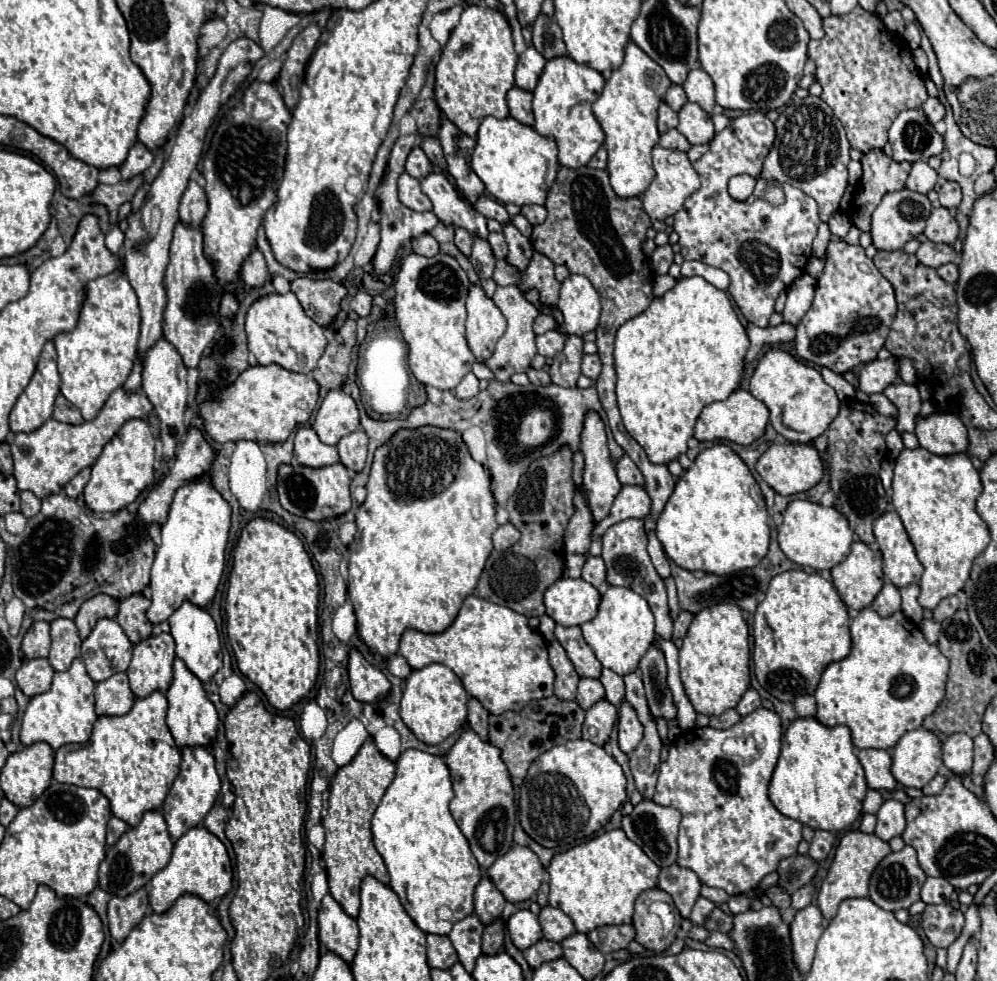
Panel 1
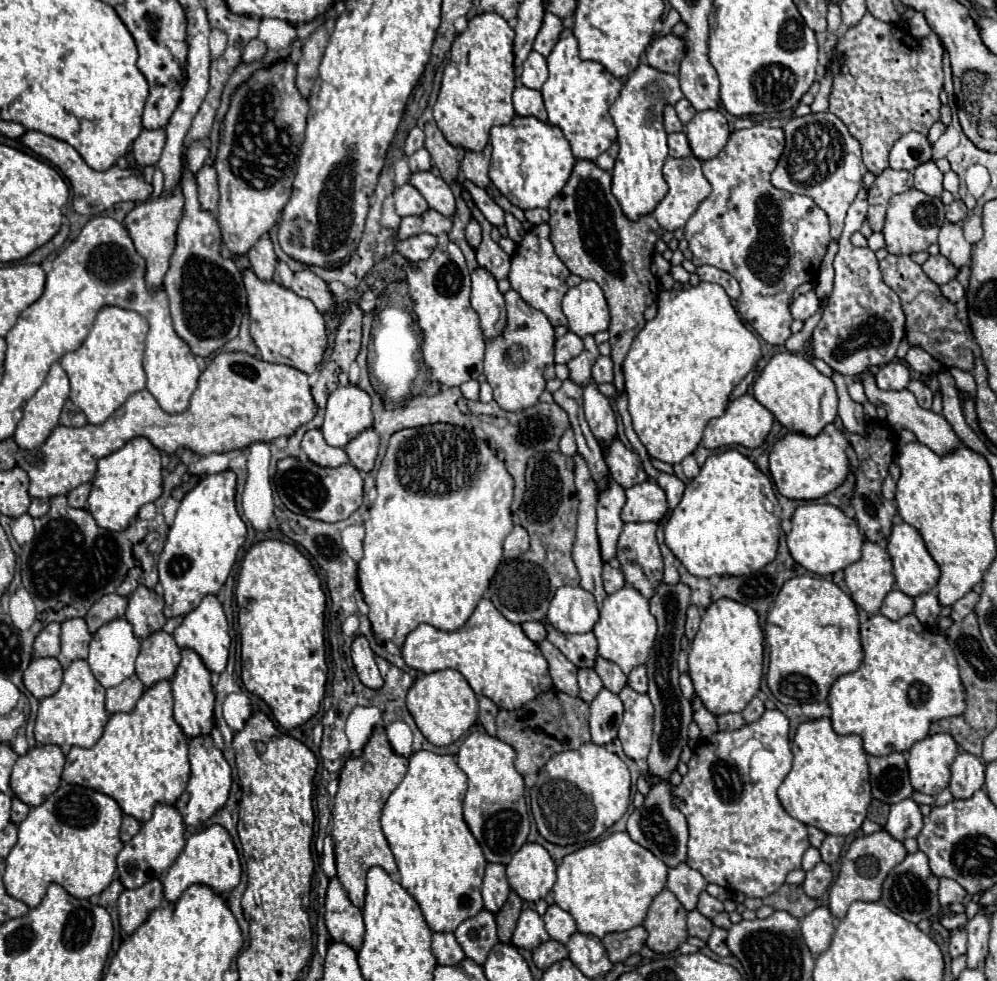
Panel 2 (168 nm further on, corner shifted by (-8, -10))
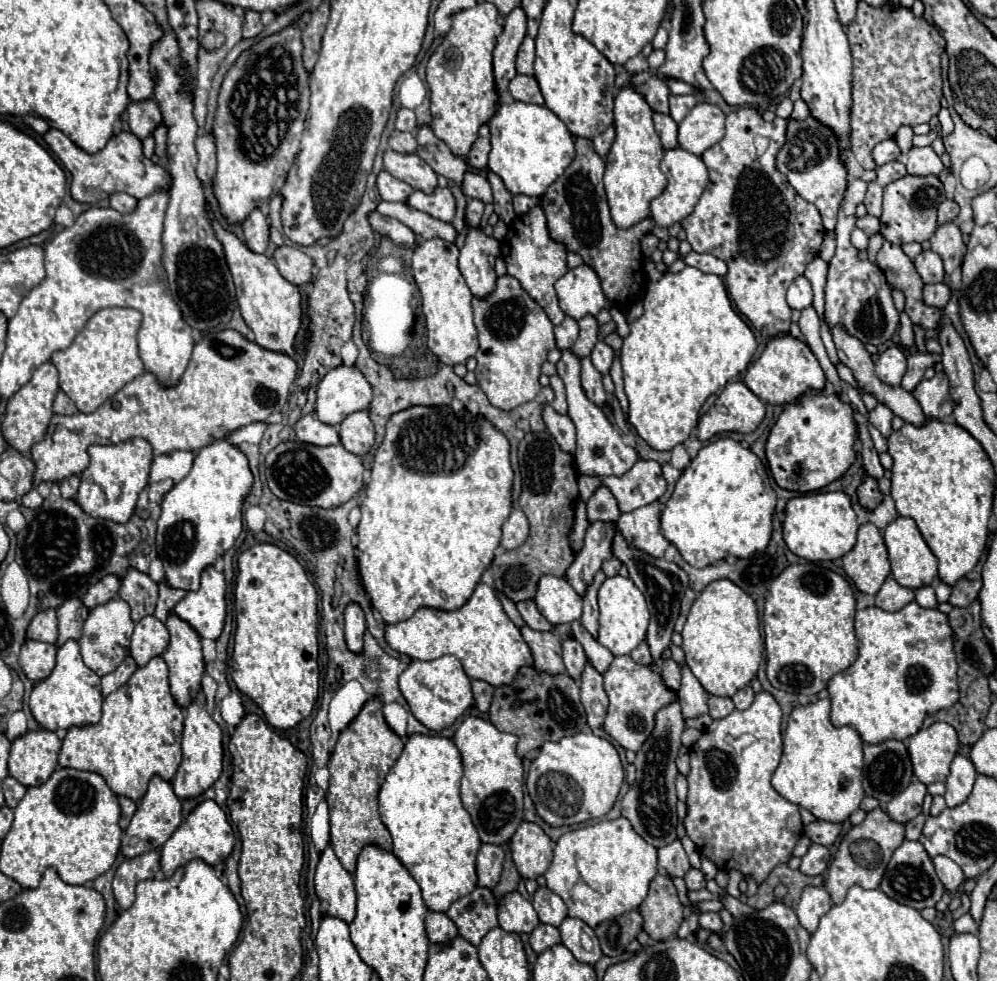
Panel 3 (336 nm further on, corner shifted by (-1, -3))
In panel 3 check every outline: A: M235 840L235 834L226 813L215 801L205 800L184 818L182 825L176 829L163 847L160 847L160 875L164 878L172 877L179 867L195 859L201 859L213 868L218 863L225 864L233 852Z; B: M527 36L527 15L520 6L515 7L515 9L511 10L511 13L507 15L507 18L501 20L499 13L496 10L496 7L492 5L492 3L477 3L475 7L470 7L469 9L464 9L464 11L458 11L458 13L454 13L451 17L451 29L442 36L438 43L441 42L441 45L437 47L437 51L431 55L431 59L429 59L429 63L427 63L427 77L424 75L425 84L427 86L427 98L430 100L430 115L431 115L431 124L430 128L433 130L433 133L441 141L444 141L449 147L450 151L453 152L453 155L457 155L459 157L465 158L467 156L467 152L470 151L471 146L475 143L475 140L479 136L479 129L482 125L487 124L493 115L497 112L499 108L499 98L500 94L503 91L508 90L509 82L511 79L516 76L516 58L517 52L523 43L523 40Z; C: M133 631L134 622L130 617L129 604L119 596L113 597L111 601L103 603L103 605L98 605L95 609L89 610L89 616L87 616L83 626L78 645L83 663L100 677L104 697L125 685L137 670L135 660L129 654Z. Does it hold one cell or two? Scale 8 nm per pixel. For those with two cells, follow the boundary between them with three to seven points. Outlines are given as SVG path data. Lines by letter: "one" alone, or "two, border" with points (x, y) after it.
A: one
B: two, border (502, 20), (502, 30), (496, 39), (496, 44), (492, 51), (494, 84), (499, 94)
C: two, border (129, 656), (112, 671), (100, 678)

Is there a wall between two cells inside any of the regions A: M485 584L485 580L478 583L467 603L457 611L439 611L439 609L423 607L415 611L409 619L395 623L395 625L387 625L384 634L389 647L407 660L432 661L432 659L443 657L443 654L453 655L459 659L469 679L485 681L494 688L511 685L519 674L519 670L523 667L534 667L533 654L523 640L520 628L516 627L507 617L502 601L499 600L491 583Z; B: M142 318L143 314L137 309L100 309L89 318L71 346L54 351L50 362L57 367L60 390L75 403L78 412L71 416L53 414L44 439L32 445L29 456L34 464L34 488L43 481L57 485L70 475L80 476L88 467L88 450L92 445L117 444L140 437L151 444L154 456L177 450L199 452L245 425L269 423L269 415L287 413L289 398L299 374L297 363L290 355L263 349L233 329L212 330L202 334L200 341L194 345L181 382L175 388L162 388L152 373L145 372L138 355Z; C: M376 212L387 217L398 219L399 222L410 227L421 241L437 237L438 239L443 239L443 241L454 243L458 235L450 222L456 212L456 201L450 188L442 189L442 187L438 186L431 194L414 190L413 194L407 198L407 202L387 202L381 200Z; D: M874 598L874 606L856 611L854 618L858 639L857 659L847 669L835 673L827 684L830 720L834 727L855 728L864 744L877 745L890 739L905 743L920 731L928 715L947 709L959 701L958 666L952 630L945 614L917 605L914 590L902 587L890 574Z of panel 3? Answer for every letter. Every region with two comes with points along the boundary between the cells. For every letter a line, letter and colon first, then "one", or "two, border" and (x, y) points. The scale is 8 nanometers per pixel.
A: one
B: two, border (144, 372), (129, 380), (95, 410), (86, 413), (78, 412)
C: two, border (407, 202), (411, 208), (449, 222)
D: two, border (913, 600), (897, 610), (891, 611), (874, 606)

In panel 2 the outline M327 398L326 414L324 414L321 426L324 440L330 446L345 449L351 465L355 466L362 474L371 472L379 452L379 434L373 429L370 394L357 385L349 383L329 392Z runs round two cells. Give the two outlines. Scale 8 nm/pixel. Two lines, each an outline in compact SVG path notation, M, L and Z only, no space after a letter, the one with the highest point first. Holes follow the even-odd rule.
M352 383L341 385L327 398L321 431L330 446L345 449L352 438L373 427L372 399L362 388Z
M373 427L363 430L357 438L352 438L346 444L345 451L351 465L362 474L369 473L374 468L378 456L379 434Z

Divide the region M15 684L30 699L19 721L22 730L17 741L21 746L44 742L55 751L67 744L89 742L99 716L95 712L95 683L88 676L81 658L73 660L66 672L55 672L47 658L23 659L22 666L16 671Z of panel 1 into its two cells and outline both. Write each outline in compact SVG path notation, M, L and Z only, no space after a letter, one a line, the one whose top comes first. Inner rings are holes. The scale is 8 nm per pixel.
M47 658L23 659L22 666L16 671L15 684L31 699L50 690L54 674Z
M81 658L73 660L66 672L55 672L50 690L34 696L29 701L28 708L19 721L22 730L17 741L21 746L44 742L55 751L67 744L80 745L89 742L99 716L95 712L95 683L88 676Z

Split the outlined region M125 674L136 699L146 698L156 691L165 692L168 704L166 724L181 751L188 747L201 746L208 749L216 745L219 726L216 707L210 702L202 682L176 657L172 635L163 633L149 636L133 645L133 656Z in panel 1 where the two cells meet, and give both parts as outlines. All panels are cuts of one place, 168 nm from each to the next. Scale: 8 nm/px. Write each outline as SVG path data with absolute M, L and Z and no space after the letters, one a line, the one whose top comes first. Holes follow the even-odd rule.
M169 633L149 636L133 645L133 656L125 674L136 699L146 698L152 692L168 691L175 659L175 641Z
M176 657L173 665L173 679L166 691L168 710L166 724L174 738L176 746L184 748L201 746L204 748L216 745L219 717L216 707L208 698L202 682L186 668L184 662Z

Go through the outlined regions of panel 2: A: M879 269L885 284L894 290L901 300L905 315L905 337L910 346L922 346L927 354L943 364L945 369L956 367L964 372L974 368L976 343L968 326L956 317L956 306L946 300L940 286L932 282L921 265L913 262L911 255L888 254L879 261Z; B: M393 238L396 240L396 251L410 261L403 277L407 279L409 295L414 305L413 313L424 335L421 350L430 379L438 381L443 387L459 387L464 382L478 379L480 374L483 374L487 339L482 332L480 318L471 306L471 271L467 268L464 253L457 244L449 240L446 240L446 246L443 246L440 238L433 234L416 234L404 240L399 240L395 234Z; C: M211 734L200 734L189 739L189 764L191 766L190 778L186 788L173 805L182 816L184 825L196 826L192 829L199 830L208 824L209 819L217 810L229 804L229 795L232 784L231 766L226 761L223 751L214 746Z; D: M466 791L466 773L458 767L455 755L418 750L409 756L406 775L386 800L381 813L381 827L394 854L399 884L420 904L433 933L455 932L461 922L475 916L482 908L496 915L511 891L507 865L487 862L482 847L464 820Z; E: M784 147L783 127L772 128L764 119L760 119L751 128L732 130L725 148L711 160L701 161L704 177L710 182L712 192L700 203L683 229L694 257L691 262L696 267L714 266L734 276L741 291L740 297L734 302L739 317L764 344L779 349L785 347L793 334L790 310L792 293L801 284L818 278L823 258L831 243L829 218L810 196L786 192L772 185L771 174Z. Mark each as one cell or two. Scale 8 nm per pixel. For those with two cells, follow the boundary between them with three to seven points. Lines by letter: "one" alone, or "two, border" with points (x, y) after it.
A: one
B: two, border (440, 242), (433, 248), (426, 259), (410, 262)
C: one
D: two, border (487, 862), (480, 886), (484, 907)
E: one

